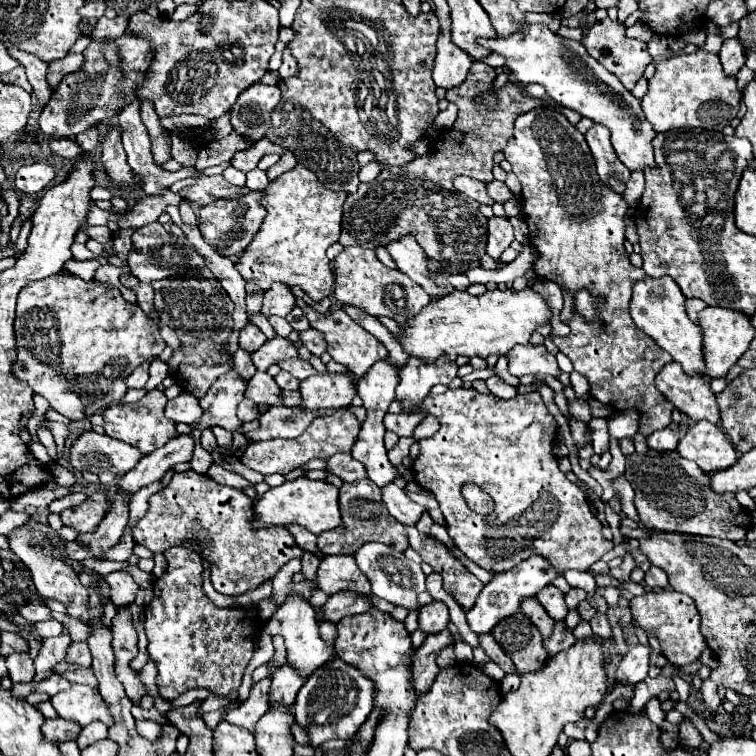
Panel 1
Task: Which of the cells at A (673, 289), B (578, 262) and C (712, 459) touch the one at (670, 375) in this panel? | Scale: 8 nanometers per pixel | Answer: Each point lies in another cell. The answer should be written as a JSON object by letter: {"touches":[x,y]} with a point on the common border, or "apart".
{"A":{"touches":[688,373]},"B":{"touches":[657,386]},"C":{"touches":[707,421]}}

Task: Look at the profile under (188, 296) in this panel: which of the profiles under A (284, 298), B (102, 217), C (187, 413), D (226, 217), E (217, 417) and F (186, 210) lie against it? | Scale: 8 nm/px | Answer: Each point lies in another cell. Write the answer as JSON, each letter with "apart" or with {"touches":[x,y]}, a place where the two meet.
{"A":"apart","B":"apart","C":{"touches":[192,393]},"D":"apart","E":{"touches":[214,381]},"F":"apart"}

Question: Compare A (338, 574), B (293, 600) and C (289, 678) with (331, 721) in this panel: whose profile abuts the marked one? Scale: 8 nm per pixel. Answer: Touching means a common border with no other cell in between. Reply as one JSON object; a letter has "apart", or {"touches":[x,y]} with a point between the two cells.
{"A":"apart","B":{"touches":[319,666]},"C":{"touches":[297,691]}}

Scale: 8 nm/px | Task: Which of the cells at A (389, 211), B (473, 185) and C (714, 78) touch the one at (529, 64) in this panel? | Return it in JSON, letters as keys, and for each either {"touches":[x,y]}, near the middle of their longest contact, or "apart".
{"A":{"touches":[550,100]},"B":"apart","C":{"touches":[645,117]}}

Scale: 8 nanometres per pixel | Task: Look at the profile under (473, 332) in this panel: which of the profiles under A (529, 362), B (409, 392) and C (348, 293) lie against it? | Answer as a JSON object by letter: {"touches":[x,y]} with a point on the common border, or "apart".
{"A":{"touches":[516,345]},"B":{"touches":[432,361]},"C":{"touches":[417,314]}}

